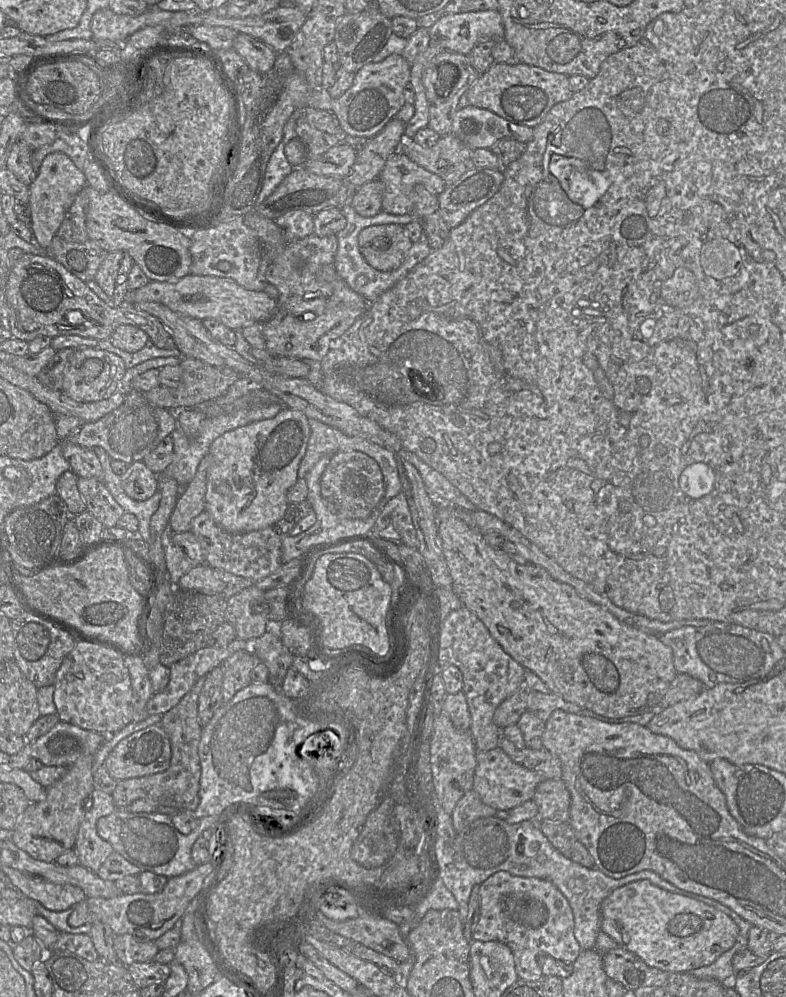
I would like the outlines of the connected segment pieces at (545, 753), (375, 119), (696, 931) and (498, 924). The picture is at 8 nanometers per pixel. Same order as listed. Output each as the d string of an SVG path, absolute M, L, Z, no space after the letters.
M505 737L501 738L498 747L513 762L540 773L544 779L560 779L562 777L562 767L559 758L545 748L531 749L525 747L518 749Z
M393 54L378 63L362 67L354 77L353 85L340 97L332 98L326 88L313 89L307 106L333 113L347 138L373 138L396 116L405 105L404 89L410 83L411 64L399 54Z
M638 880L615 889L601 903L600 912L602 932L610 936L619 945L619 947L623 947L638 955L648 966L658 968L663 971L683 973L700 967L709 966L715 962L723 953L735 945L737 942L737 937L739 935L739 928L737 924L733 921L732 918L730 918L722 911L693 898L664 890L652 884L649 880Z
M499 871L480 884L480 917L472 938L499 941L512 951L518 977L528 981L543 979L537 956L546 953L555 959L574 963L582 948L574 935L574 917L566 897L550 881Z

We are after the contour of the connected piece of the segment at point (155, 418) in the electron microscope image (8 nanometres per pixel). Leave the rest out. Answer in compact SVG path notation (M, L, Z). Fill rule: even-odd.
M158 357L127 369L121 381L120 390L118 390L124 392L123 404L95 422L83 423L77 432L67 440L88 449L103 448L113 460L120 460L128 465L142 461L164 438L176 430L178 423L174 411L149 404L143 396L145 392L133 390L131 387L132 380L148 370L176 366L180 362L181 358L179 357Z

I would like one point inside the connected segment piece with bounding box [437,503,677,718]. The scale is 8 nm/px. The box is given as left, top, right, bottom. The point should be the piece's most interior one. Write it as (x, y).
(582, 652)

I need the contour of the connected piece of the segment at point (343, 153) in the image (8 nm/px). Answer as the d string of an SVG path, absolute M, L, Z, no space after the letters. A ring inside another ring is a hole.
M341 142L317 160L306 161L303 167L317 175L345 178L350 173L356 157L357 148L348 142Z

